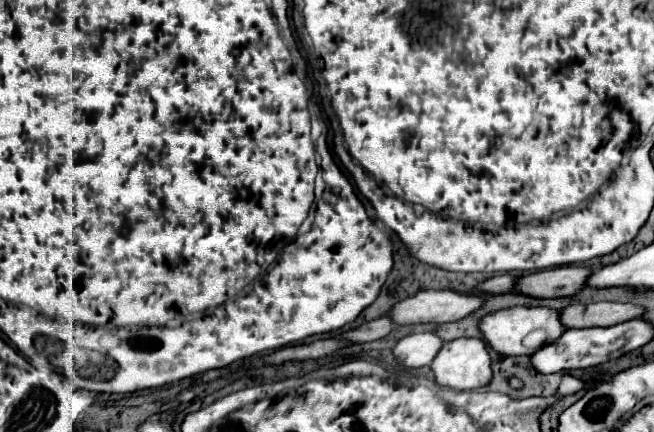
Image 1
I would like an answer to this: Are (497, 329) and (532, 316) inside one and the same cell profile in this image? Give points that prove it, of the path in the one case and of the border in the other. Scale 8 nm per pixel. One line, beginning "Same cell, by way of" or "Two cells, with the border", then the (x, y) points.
Same cell, by way of (514, 316)

